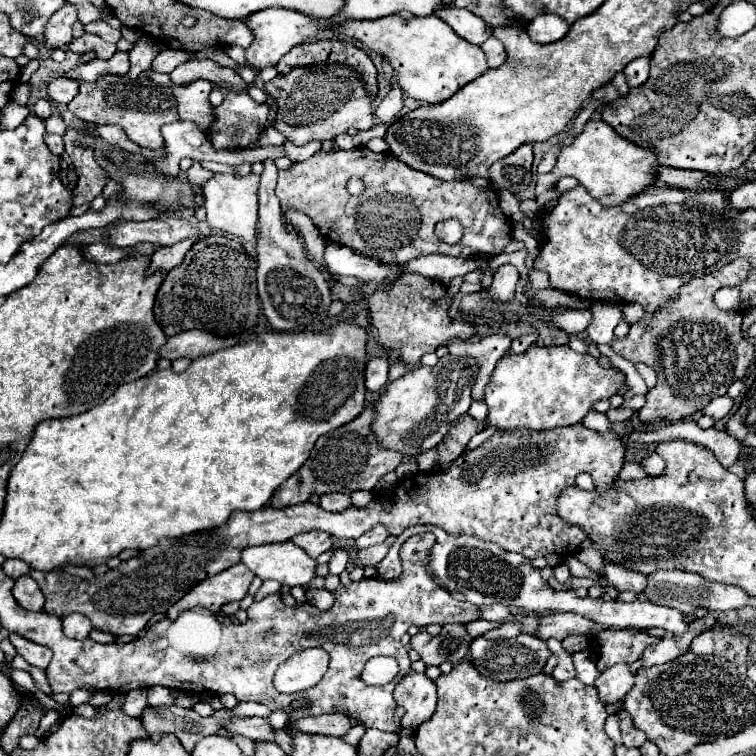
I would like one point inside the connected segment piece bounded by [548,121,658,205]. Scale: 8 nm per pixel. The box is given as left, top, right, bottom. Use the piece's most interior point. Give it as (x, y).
(612, 169)

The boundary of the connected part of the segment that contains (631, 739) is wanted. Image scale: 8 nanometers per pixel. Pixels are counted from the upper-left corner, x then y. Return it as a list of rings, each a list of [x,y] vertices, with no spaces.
[[[618,711],[618,717],[620,717],[620,729],[622,729],[622,741],[626,747],[638,747],[640,743],[646,741],[644,737],[644,731],[636,729],[632,725],[632,719],[628,717],[626,711]]]

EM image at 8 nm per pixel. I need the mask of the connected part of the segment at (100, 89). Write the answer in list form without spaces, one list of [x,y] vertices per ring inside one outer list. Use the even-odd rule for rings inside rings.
[[[104,75],[92,83],[80,83],[78,97],[68,103],[68,109],[82,121],[98,125],[120,125],[130,141],[146,149],[158,149],[164,139],[160,127],[178,121],[176,99],[172,85],[158,85],[152,79],[132,81],[128,75]]]

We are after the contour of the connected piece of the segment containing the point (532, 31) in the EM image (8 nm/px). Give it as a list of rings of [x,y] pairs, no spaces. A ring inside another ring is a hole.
[[[544,15],[544,17],[536,17],[532,23],[528,23],[526,31],[530,35],[532,41],[536,43],[554,43],[558,39],[562,39],[568,33],[570,25],[556,17],[556,15]]]

